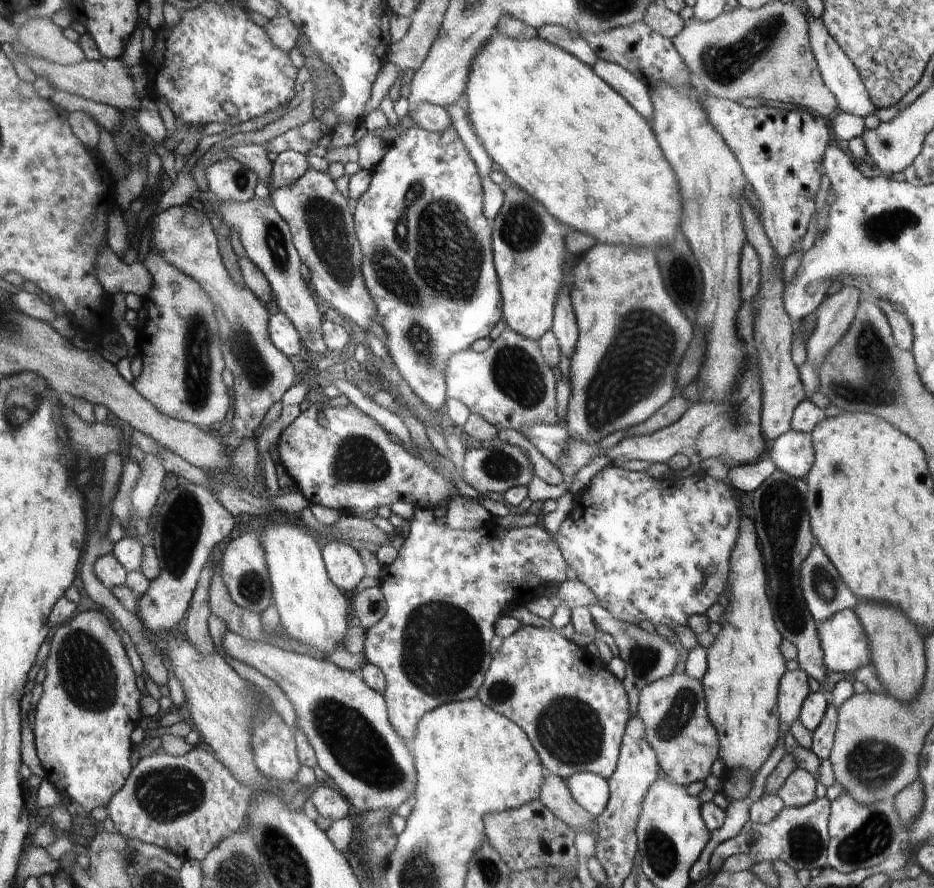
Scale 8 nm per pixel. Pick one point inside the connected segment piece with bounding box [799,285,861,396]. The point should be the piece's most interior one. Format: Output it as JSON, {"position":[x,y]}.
{"position":[834,316]}

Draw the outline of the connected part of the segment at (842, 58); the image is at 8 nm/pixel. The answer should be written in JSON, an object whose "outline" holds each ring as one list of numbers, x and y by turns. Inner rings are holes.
{"outline":[[814,15,810,18,810,38,820,74,823,74,828,90,831,90,832,94,836,96,836,102,840,102,842,113,856,114,856,116,860,116,863,119,870,116,870,114,874,114,877,108,874,106,870,96,868,96,868,90,866,90,858,71,854,68,842,47,830,36,826,26,824,26,824,22,822,22,822,18,816,18]]}

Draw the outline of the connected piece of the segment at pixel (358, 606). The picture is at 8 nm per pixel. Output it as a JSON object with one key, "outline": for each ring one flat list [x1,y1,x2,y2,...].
{"outline":[[380,587,366,588,353,596,353,612,366,630,384,618,386,609,386,600]]}

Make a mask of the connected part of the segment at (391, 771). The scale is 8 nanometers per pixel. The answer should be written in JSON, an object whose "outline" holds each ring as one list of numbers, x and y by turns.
{"outline":[[230,631,223,647,232,658,253,666,281,688,296,712,295,725,303,729,316,754,317,764,360,814,380,808,396,810,406,800,413,802,418,781,415,759,390,724,383,693,369,687,359,673,273,643,246,640]]}

